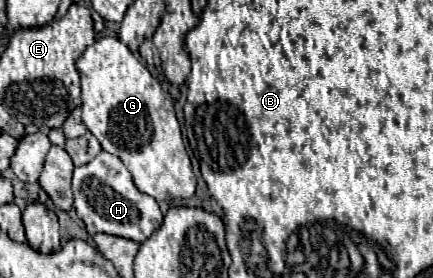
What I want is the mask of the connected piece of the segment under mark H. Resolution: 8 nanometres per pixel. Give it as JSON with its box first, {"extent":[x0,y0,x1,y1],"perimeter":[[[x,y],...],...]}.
{"extent":[72,151,164,243],"perimeter":[[[100,151],[90,163],[74,169],[72,191],[76,197],[76,215],[84,221],[84,227],[90,235],[108,233],[114,237],[144,243],[164,219],[156,199],[146,193],[140,193],[124,163],[108,151]]]}

